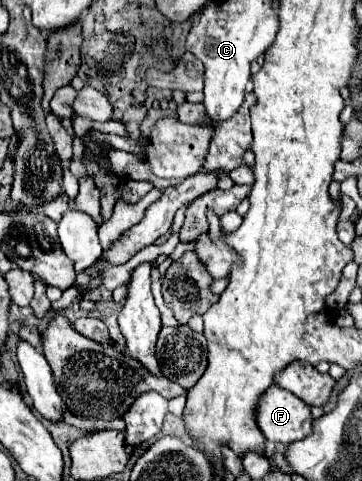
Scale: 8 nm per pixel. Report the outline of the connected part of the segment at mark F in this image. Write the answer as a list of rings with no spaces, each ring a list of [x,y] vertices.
[[[271,386],[259,400],[257,422],[269,442],[291,444],[313,432],[311,408],[279,386]]]

